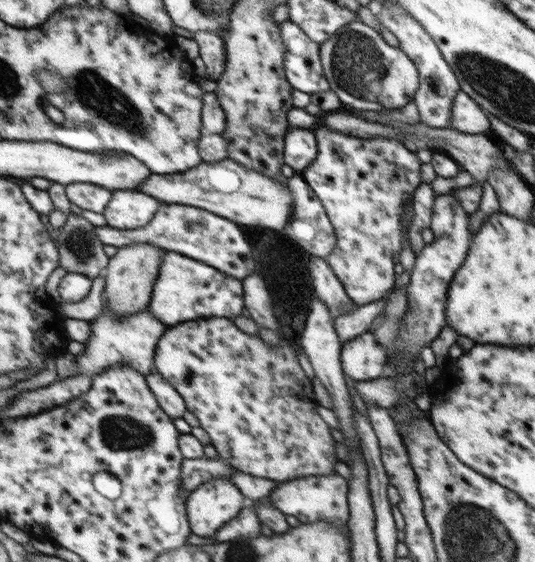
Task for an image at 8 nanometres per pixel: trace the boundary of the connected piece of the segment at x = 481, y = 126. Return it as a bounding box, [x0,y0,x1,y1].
[451,89,491,134]

